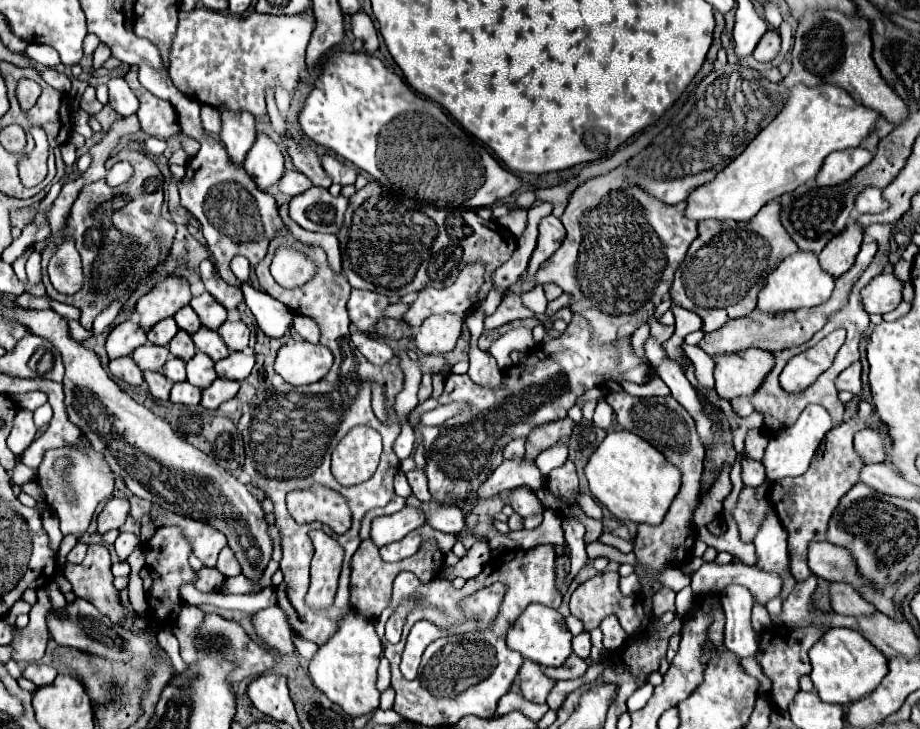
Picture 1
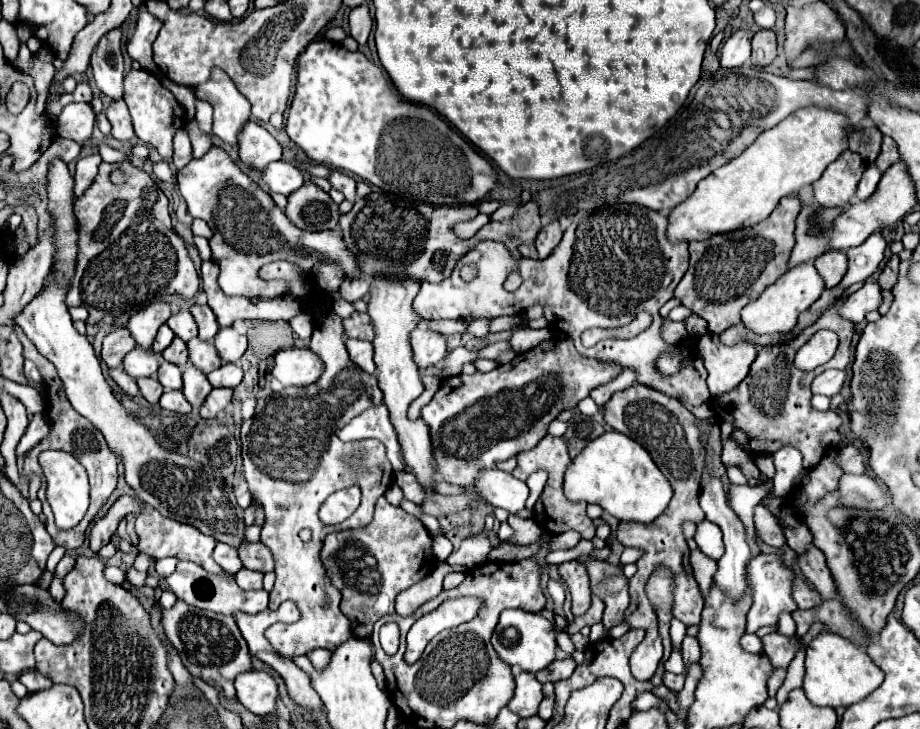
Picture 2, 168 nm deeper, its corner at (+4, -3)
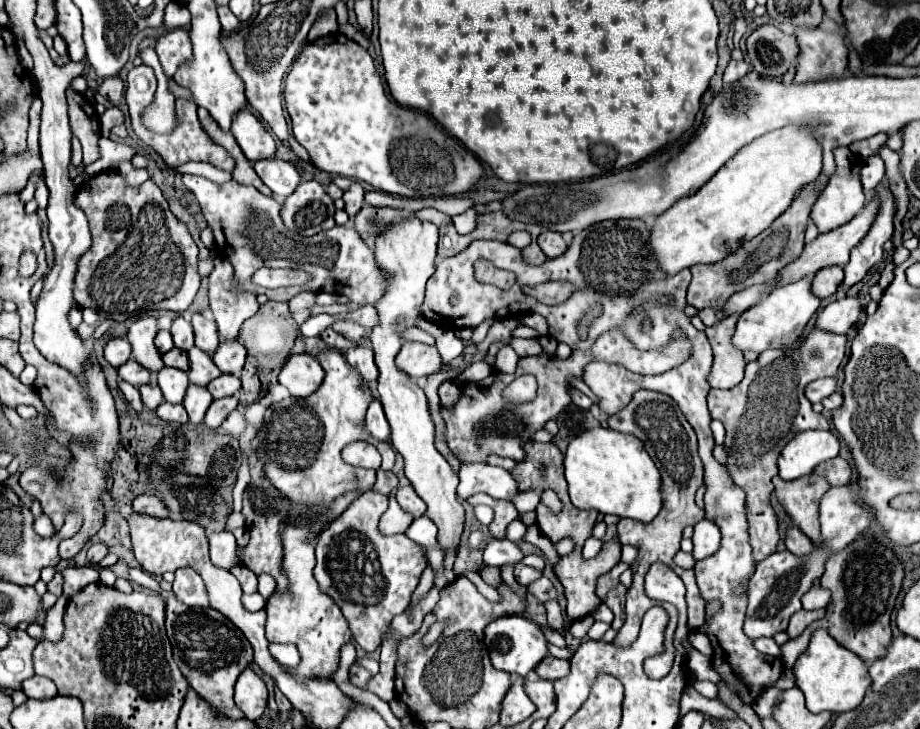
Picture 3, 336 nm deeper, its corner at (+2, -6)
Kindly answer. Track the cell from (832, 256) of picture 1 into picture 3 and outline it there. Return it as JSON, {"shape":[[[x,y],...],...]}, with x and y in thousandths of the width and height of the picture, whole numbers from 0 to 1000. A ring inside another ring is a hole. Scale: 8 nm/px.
{"shape":[[[898,366],[898,369],[891,369],[887,374],[887,380],[883,385],[883,399],[891,410],[898,410],[898,407],[909,402],[909,396],[913,394],[915,385],[917,385],[915,366]]]}

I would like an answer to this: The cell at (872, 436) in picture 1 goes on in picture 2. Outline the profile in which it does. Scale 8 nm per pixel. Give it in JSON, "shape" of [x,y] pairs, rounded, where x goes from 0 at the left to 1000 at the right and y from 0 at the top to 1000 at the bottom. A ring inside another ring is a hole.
{"shape":[[[922,609],[911,617],[911,636],[920,650],[939,650],[941,647],[939,626],[928,609]]]}

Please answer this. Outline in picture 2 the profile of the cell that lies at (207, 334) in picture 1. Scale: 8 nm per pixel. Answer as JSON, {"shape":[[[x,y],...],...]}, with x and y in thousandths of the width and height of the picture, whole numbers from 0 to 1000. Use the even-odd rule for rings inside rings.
{"shape":[[[209,464],[204,469],[204,483],[207,483],[207,488],[204,488],[207,497],[217,510],[226,513],[226,510],[239,505],[239,488],[237,488],[237,483],[235,483],[230,469],[220,469],[215,464]]]}

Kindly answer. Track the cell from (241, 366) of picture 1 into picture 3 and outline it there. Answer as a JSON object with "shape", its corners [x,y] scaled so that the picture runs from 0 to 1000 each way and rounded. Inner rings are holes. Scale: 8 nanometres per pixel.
{"shape":[[[239,514],[226,528],[226,536],[233,547],[257,542],[261,536],[261,520],[257,514]]]}

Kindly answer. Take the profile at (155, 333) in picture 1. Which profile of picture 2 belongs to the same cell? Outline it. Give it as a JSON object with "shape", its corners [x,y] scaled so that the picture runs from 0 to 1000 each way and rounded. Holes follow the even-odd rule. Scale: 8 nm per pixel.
{"shape":[[[176,444],[176,447],[174,447],[174,453],[172,453],[172,458],[170,458],[170,466],[167,466],[165,480],[167,480],[170,486],[174,486],[178,477],[183,477],[183,475],[185,475],[187,464],[189,464],[189,455],[183,450],[183,444]]]}

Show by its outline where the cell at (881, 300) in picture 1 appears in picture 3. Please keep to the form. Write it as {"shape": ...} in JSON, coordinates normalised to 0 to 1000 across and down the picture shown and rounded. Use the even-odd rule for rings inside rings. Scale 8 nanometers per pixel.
{"shape":[[[935,405],[909,410],[891,427],[887,446],[902,457],[922,457],[922,451],[933,443],[937,427],[939,418],[935,413]]]}

